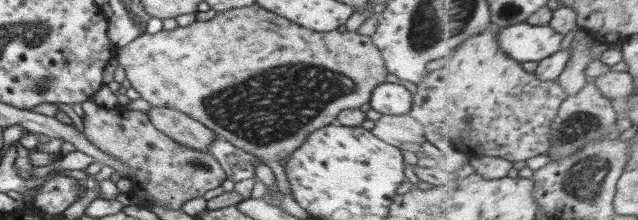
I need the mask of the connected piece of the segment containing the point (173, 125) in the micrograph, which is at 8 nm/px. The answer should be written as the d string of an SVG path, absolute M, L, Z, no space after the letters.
M151 107L146 112L152 126L171 138L178 146L207 151L207 146L216 134L208 130L201 122L186 116L183 112L166 107Z

